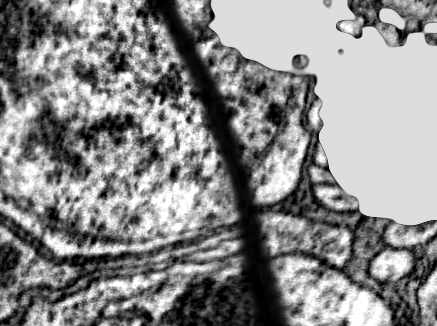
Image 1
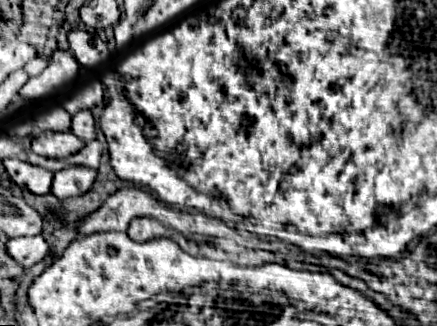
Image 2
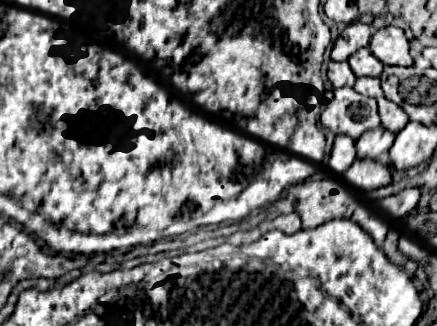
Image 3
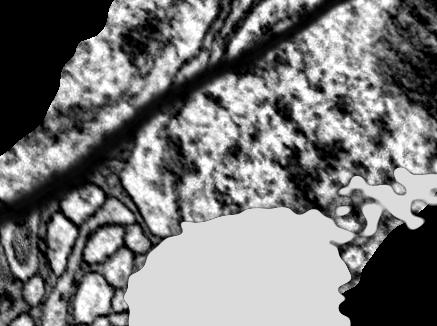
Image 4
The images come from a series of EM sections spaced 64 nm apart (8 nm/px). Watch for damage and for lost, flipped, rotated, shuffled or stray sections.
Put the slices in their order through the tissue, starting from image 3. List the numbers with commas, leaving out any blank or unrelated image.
3, 1, 2, 4

